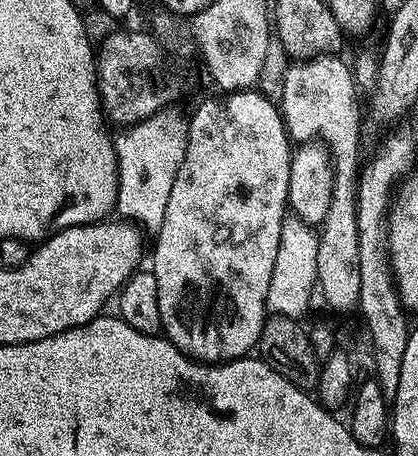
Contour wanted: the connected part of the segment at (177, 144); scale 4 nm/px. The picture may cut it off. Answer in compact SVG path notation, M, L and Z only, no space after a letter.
M162 110L138 124L130 124L121 137L116 137L117 149L117 206L118 217L140 226L156 230L163 226L163 214L167 214L167 198L171 198L171 186L175 174L185 157L187 124L184 119L168 116Z

